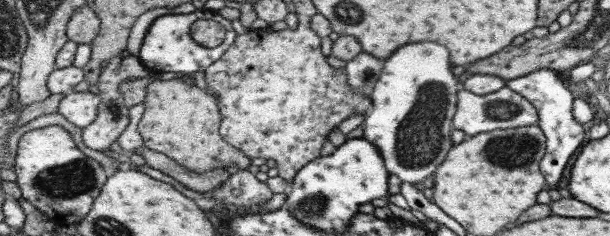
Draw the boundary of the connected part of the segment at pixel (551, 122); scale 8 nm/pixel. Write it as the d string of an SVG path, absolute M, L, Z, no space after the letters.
M550 69L531 71L521 77L507 80L505 87L524 97L537 110L537 126L545 138L544 154L538 163L539 171L545 177L545 183L558 185L557 182L561 179L561 173L567 161L571 159L571 155L583 141L583 128L579 122L575 121L572 114L573 95L571 91L561 81L559 72Z

